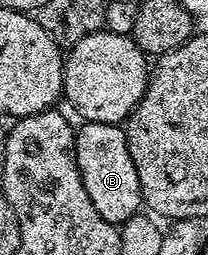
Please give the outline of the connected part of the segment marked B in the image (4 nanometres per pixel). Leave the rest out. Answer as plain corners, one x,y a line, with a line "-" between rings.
95,121
79,124
74,135
74,162
80,171
84,191
88,191
88,199
92,199
92,207
96,207
108,223
121,227
143,208
140,175
136,175
136,163
132,163
122,125

